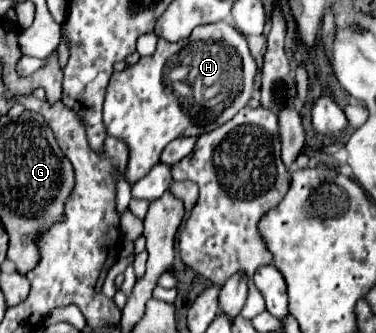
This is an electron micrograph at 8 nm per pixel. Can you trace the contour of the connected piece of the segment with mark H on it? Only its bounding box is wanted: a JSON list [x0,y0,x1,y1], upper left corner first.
[104,22,256,184]

